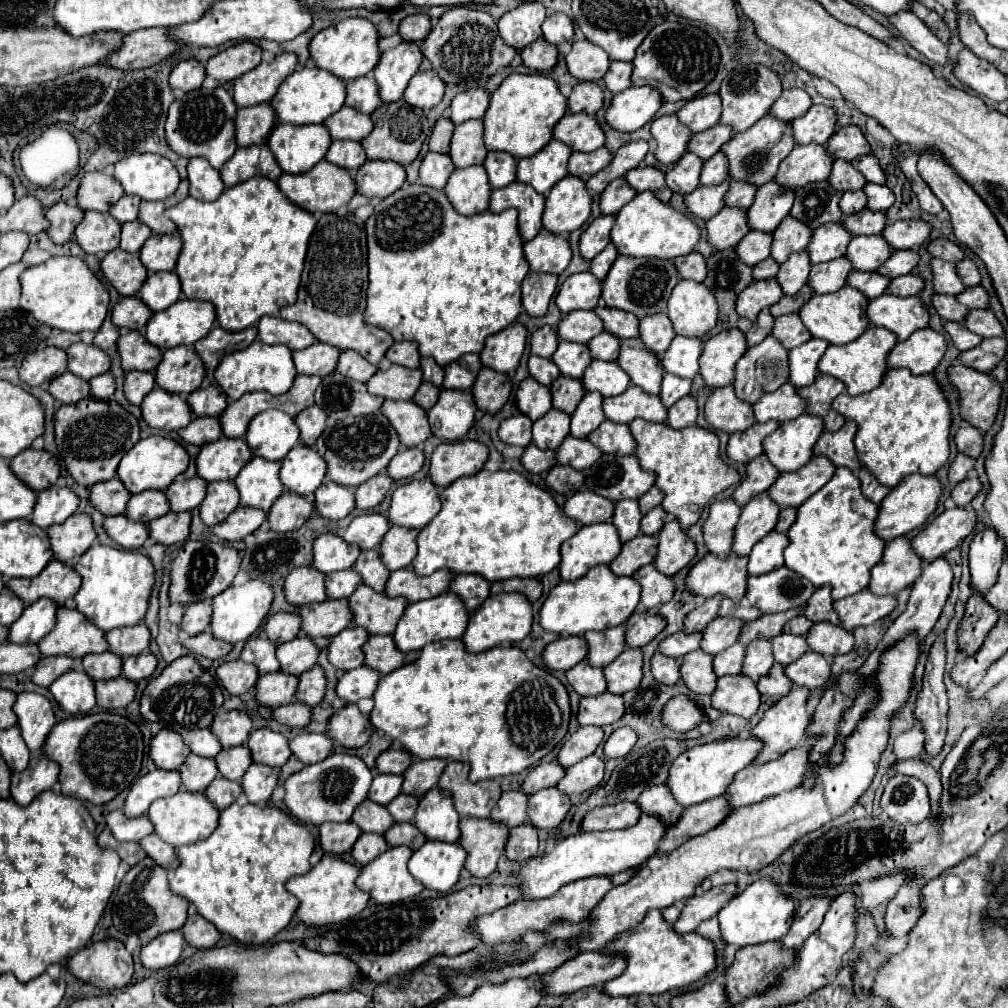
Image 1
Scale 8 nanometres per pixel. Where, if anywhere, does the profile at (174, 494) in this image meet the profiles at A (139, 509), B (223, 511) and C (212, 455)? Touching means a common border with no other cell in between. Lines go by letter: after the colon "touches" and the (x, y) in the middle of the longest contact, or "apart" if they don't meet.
A: touches (167, 500)
B: touches (205, 495)
C: touches (202, 478)

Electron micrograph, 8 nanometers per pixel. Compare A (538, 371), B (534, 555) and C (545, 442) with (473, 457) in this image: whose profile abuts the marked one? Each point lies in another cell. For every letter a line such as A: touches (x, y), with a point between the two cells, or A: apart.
A: apart
B: touches (461, 476)
C: apart

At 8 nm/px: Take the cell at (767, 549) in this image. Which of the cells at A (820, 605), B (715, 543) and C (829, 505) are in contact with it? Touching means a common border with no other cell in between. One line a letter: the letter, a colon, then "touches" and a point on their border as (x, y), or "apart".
A: apart
B: apart
C: touches (785, 548)

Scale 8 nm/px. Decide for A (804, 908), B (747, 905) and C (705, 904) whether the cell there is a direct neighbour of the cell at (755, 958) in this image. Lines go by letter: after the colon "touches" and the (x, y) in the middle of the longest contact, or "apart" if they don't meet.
A: touches (785, 947)
B: touches (759, 943)
C: apart

